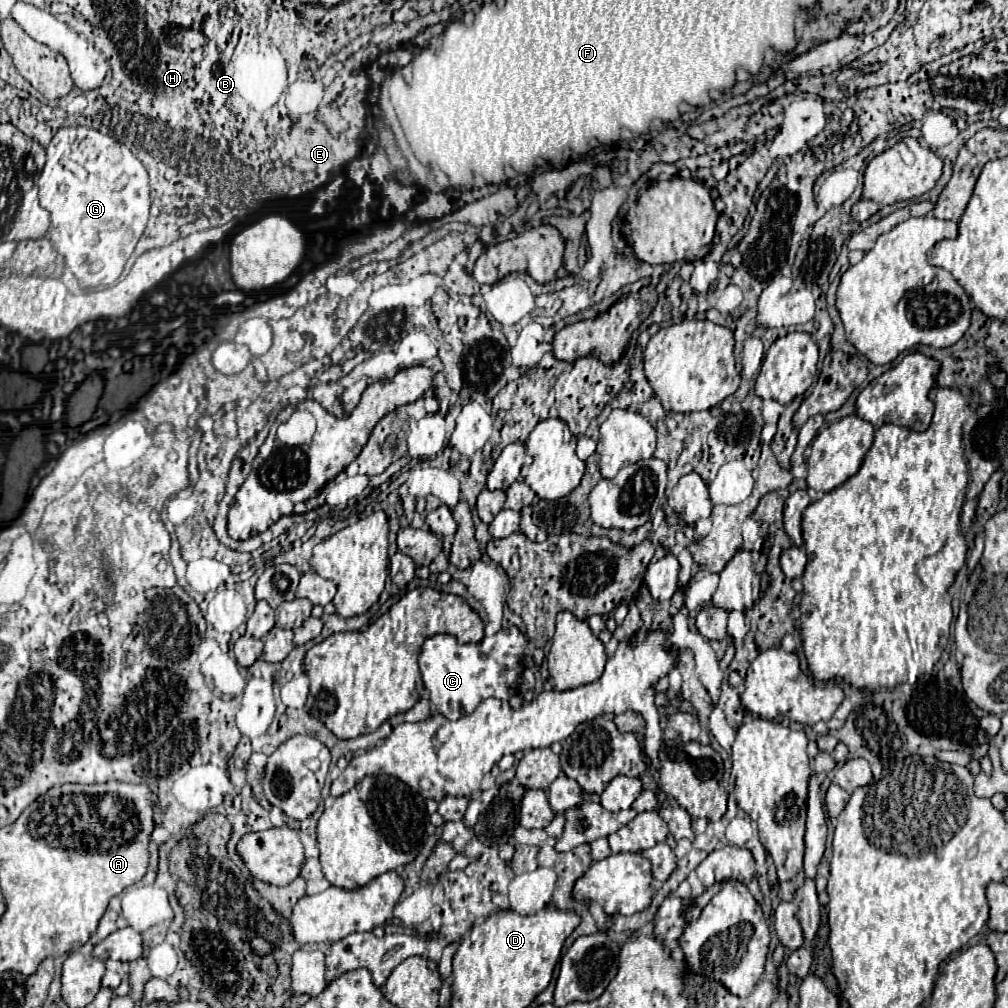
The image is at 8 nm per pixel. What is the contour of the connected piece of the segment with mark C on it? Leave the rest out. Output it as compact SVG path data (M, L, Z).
M507 626L501 628L495 636L485 636L481 642L467 642L461 644L453 634L435 634L429 636L419 654L419 668L421 668L421 678L425 688L429 690L429 700L435 706L439 714L443 714L447 720L457 720L461 716L471 714L477 704L485 698L501 698L509 700L517 692L517 680L523 674L523 656L525 656L525 646L527 638L517 626Z

